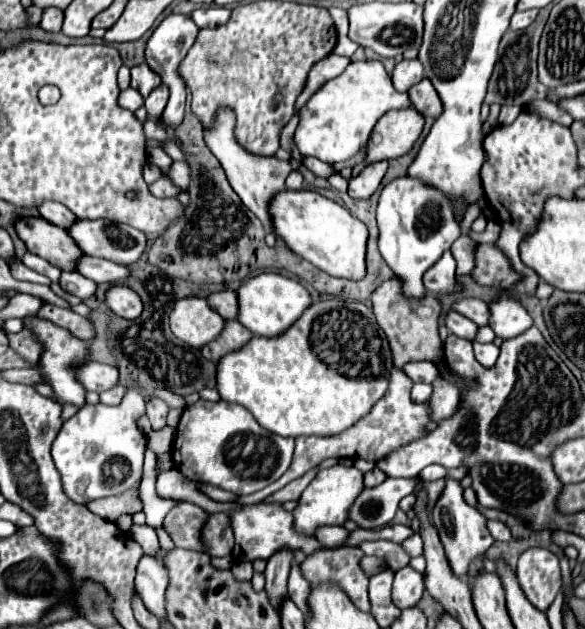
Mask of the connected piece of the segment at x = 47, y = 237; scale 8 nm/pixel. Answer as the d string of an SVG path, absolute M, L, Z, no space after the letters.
M43 217L23 219L17 225L17 235L27 245L27 249L61 271L75 271L75 265L83 251L67 237L67 231L43 221Z

